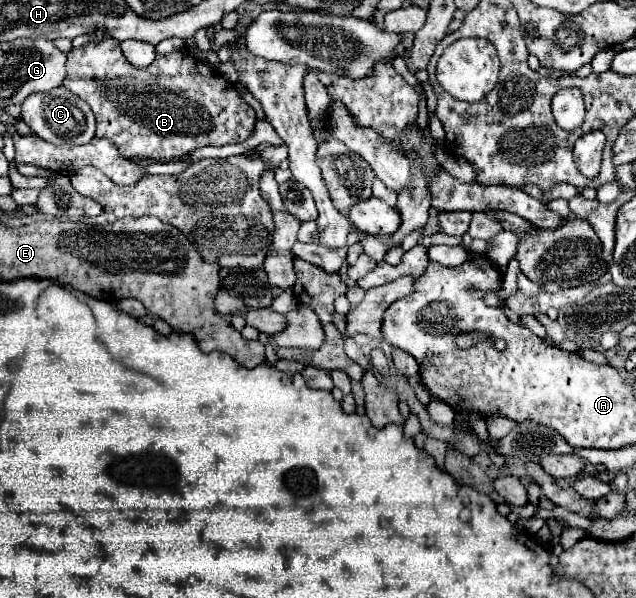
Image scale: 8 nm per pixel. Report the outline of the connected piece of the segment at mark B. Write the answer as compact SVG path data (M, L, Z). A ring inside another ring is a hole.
M107 37L101 43L87 43L67 53L67 77L63 85L91 105L97 119L95 135L113 139L113 143L129 159L171 161L171 159L181 159L189 151L199 147L239 143L253 133L253 127L257 121L253 107L239 97L235 87L225 77L215 75L209 65L197 61L187 51L157 55L153 65L149 65L147 69L137 69L129 65L125 55L121 53L119 41L113 41L111 37ZM123 103L127 103L133 109L133 115L121 109Z

